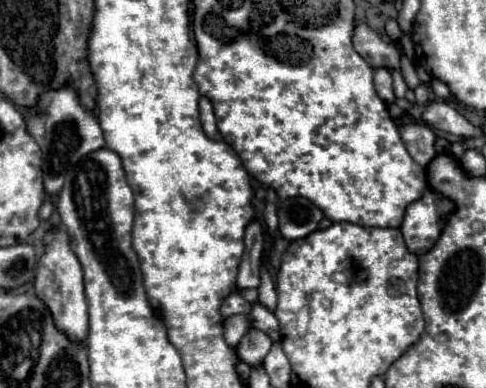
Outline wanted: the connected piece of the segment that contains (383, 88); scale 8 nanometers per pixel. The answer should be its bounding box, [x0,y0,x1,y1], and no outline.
[374,69,394,103]

